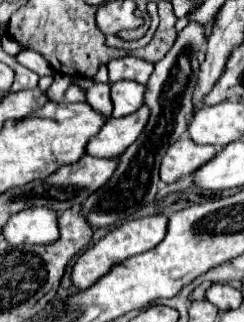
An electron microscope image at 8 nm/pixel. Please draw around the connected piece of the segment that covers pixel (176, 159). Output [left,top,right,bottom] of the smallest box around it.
[160,134,218,184]

